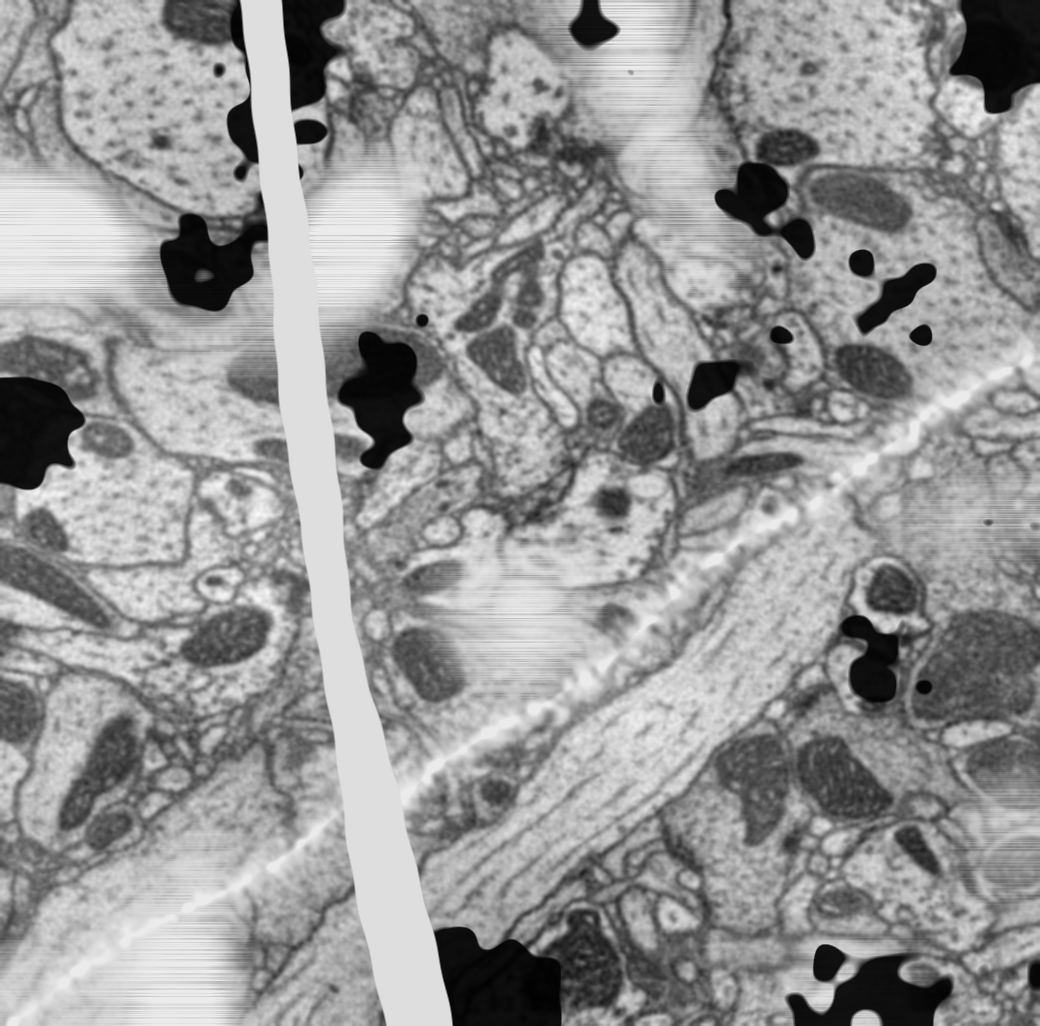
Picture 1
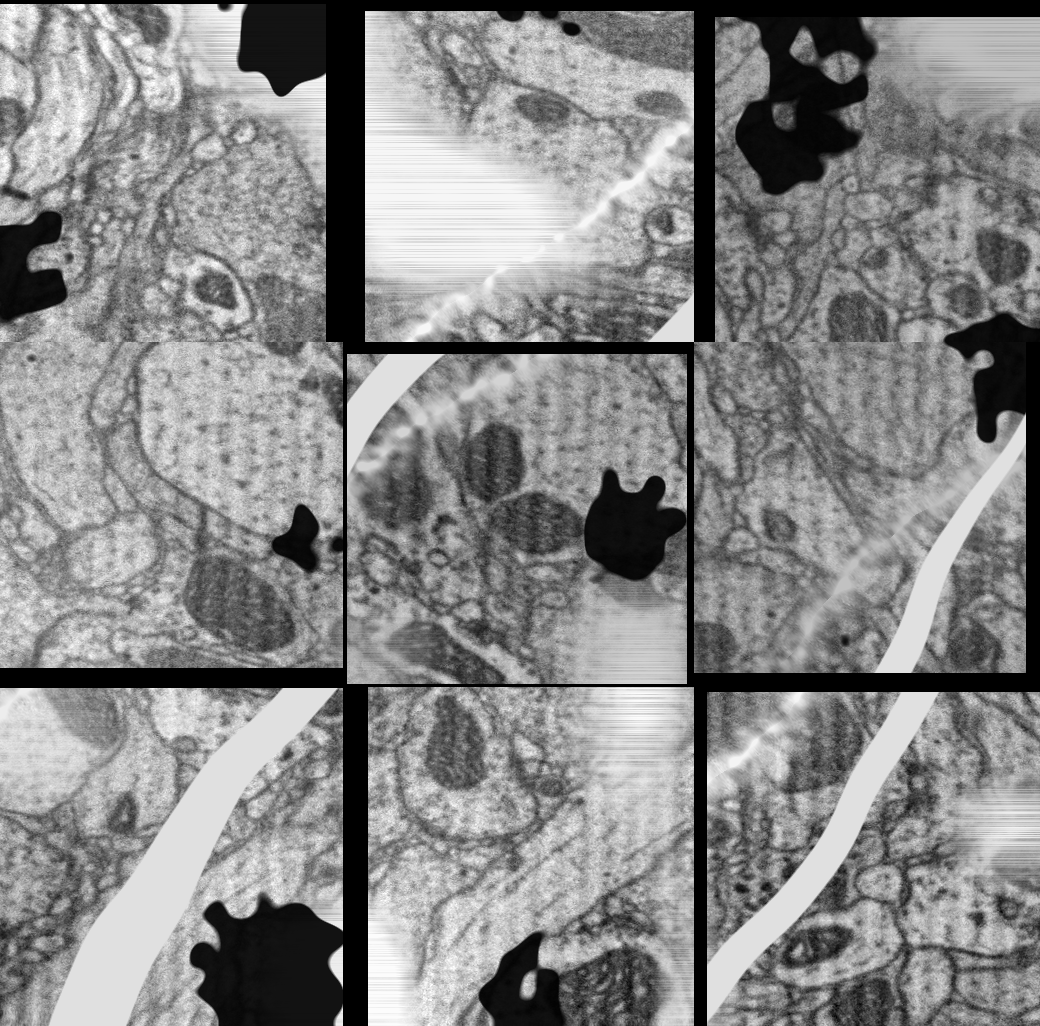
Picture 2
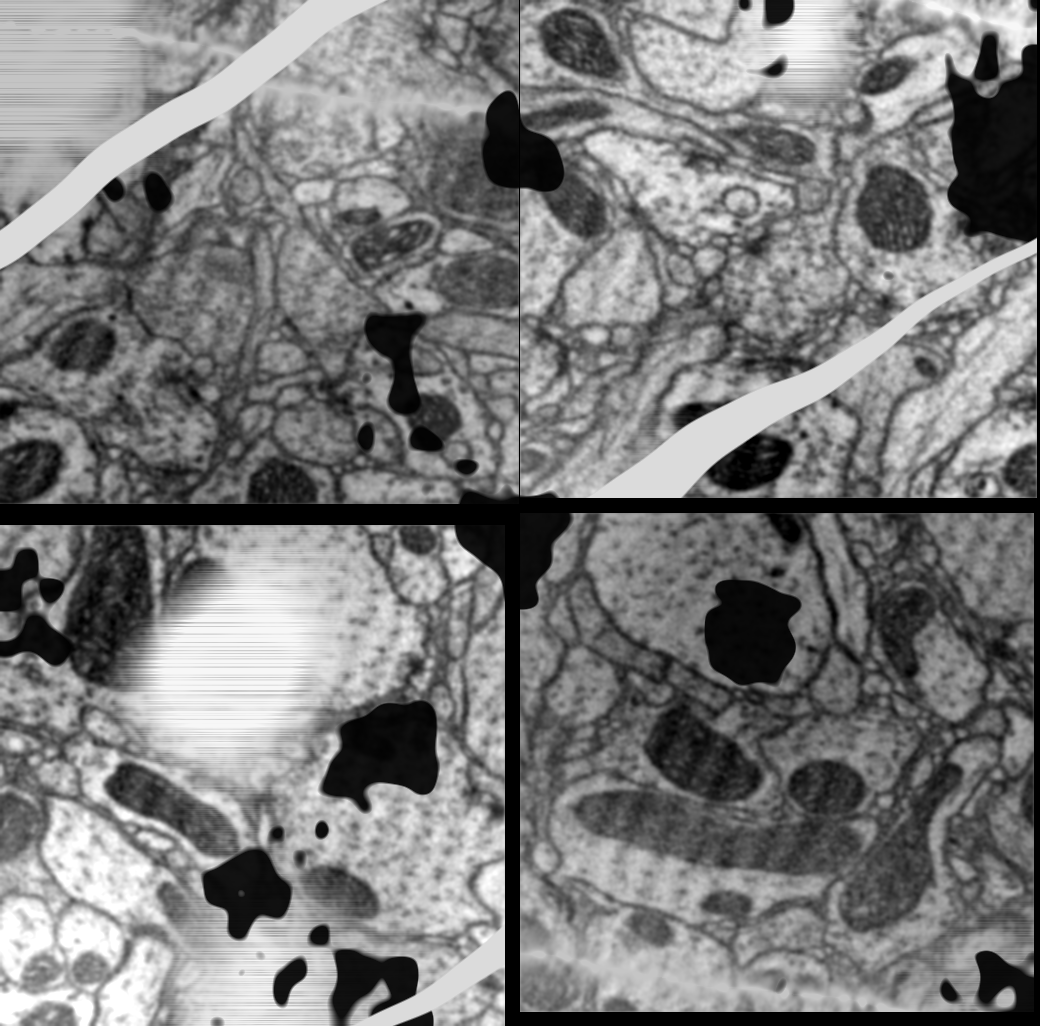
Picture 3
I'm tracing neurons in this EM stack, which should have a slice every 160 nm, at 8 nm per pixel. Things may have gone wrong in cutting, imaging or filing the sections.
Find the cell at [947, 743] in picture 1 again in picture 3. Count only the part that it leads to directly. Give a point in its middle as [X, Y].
[457, 242]

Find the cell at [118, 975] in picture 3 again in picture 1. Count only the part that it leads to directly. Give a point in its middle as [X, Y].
[668, 340]

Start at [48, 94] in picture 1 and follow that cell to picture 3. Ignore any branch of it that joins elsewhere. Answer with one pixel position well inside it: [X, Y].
[597, 631]

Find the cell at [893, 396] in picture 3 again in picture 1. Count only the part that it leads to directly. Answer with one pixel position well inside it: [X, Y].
[291, 899]

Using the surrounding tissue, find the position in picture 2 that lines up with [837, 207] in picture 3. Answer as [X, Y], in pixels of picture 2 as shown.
[407, 746]

